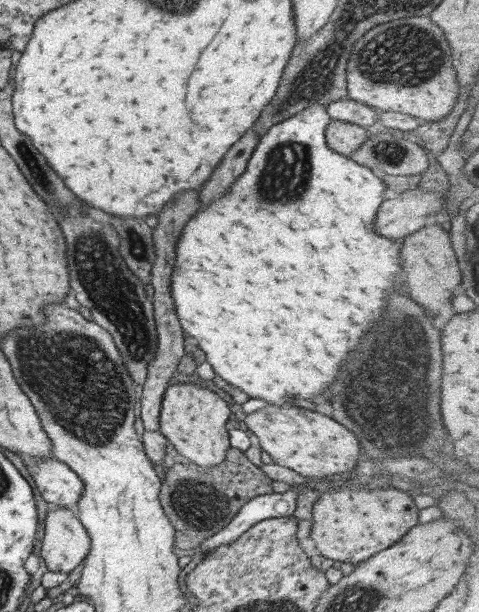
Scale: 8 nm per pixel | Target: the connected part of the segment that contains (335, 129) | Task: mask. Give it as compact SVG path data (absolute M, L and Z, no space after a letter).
M330 120L324 132L329 149L345 157L359 149L366 135L367 131L363 127L338 120Z

